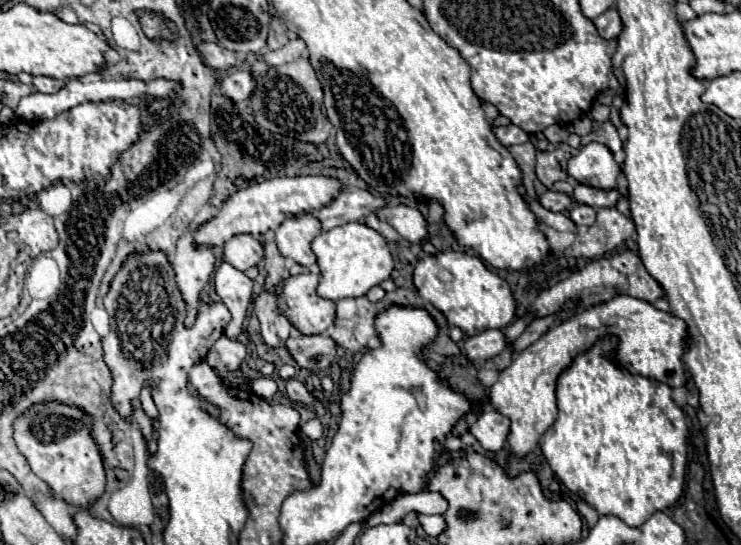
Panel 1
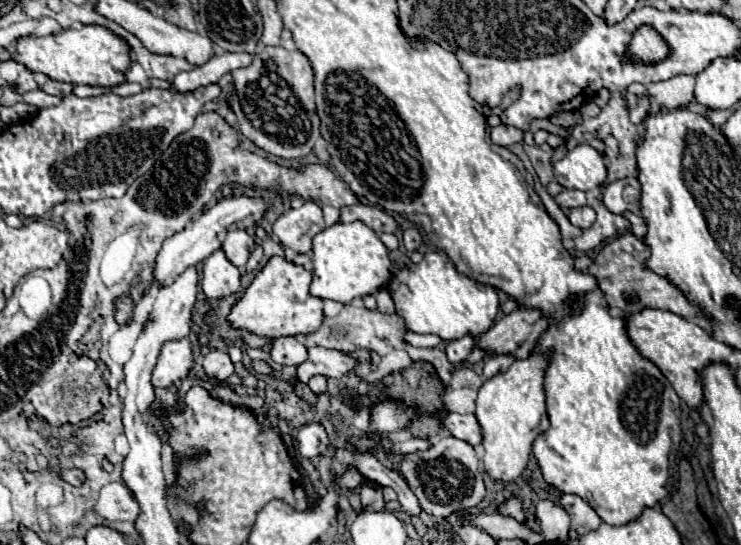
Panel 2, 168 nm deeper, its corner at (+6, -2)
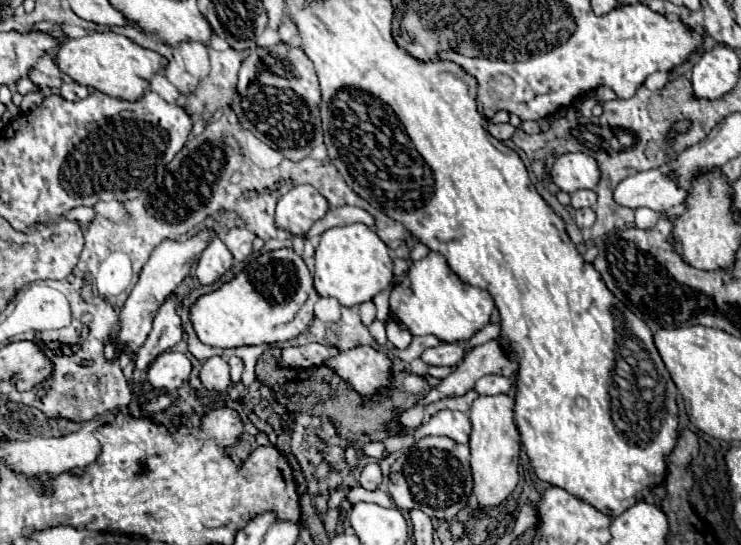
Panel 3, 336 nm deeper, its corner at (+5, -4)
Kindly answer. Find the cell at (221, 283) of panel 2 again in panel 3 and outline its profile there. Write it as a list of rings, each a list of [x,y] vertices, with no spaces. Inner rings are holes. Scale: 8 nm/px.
[[[213,236],[209,246],[201,252],[197,262],[197,278],[201,284],[213,284],[221,274],[225,274],[233,264],[233,254],[221,242],[219,236]]]

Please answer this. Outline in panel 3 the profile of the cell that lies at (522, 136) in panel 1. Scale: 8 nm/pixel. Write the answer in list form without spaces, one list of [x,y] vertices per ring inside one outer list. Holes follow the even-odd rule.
[[[489,122],[489,134],[497,140],[509,140],[513,136],[515,128],[511,124],[493,124]]]

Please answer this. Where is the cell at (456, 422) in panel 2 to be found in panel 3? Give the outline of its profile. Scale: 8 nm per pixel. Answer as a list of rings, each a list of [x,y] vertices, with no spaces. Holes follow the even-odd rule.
[[[439,410],[427,424],[415,432],[415,440],[423,436],[447,436],[459,444],[467,444],[471,434],[469,416],[457,410]]]

